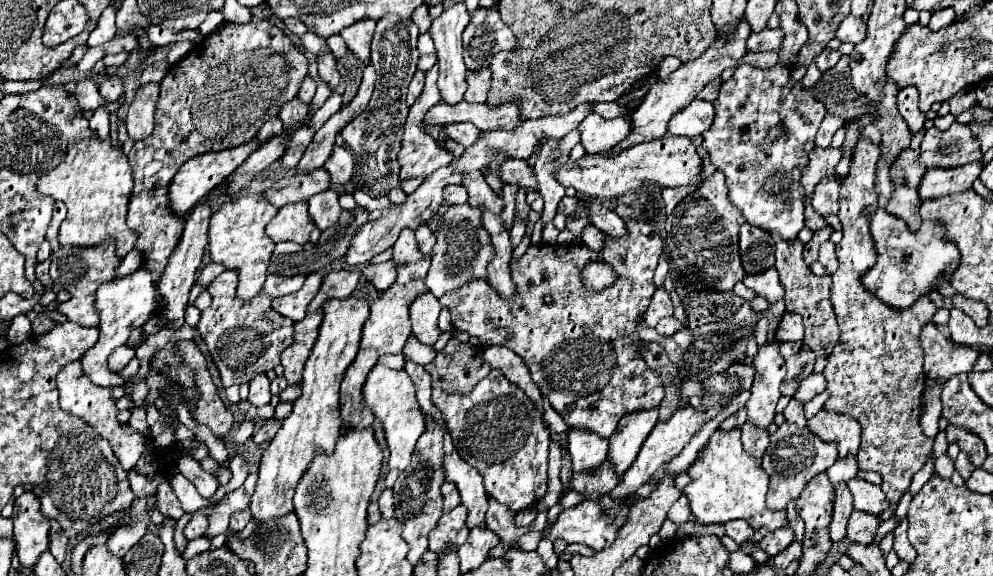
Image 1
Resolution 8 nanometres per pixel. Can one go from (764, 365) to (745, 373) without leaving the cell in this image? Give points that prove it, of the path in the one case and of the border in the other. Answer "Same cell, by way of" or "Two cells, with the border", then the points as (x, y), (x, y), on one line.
Two cells, with the border (750, 391), (751, 387), (753, 386), (753, 379), (755, 379), (755, 367), (753, 367), (752, 363)

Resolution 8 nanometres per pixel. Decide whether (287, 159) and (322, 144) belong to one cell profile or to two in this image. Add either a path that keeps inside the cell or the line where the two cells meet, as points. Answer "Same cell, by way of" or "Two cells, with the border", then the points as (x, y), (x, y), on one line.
Two cells, with the border (295, 169), (303, 158), (308, 144), (311, 144), (316, 132)

